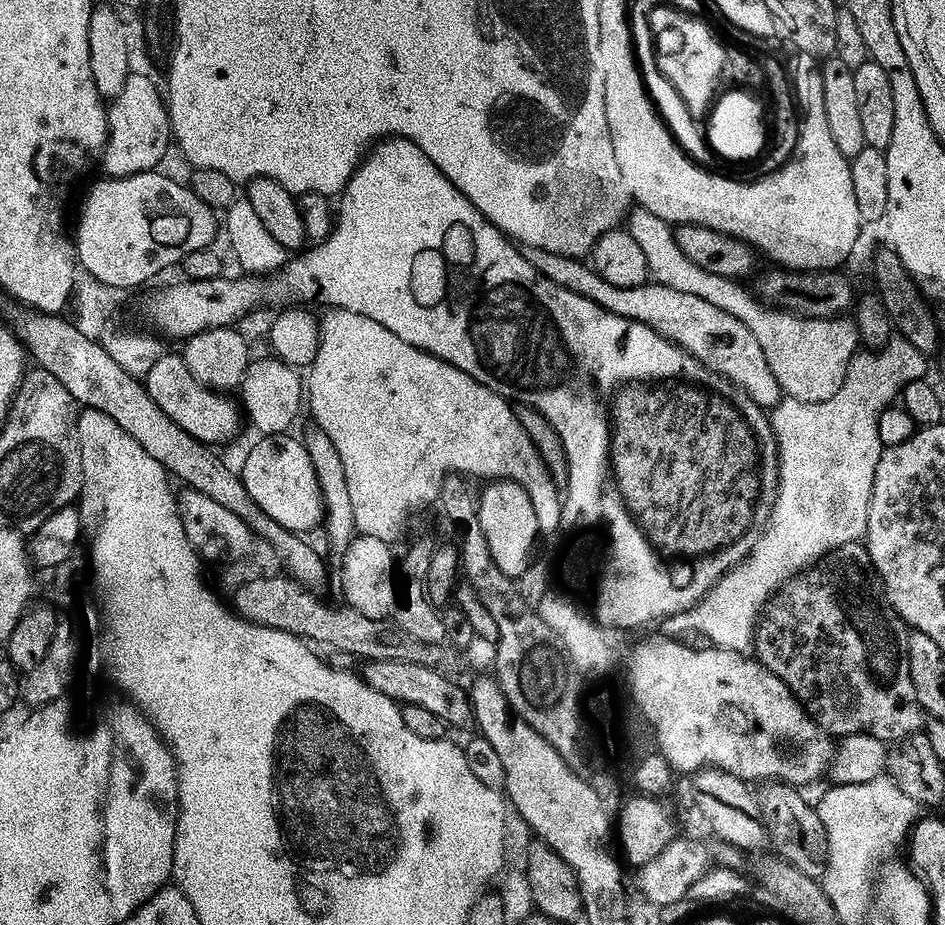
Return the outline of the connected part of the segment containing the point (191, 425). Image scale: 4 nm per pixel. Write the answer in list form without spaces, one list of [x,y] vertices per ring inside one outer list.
[[[166,352],[147,372],[144,383],[149,396],[176,424],[209,446],[230,439],[237,432],[240,420],[242,424],[237,403],[235,406],[226,397],[229,395],[201,384],[193,376],[179,353]]]

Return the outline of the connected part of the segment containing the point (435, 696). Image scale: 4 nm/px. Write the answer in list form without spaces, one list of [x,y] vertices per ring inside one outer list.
[[[368,660],[363,666],[362,679],[376,691],[382,691],[391,700],[401,705],[417,704],[426,706],[432,714],[438,714],[445,725],[461,724],[464,728],[472,728],[474,717],[472,715],[472,701],[469,693],[464,692],[455,684],[451,675],[432,669],[430,666],[419,665],[418,662]]]

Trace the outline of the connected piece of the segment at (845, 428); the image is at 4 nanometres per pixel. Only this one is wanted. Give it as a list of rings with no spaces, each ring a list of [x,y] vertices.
[[[896,334],[875,350],[858,350],[852,355],[846,378],[834,398],[826,398],[822,402],[802,402],[791,398],[778,401],[776,407],[771,409],[770,419],[776,435],[776,450],[780,453],[780,484],[776,488],[776,501],[768,524],[755,550],[737,569],[727,572],[699,603],[684,612],[664,617],[660,624],[663,634],[675,638],[691,634],[706,636],[717,647],[747,653],[755,643],[759,618],[775,593],[837,548],[865,539],[874,470],[882,451],[876,423],[884,408],[901,395],[906,384],[929,375],[928,364],[924,360],[927,360],[925,353],[910,346],[904,336]]]

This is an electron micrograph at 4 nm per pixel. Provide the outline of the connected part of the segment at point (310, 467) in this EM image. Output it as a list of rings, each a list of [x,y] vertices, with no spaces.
[[[264,434],[260,441],[244,456],[244,465],[238,468],[241,481],[245,484],[250,497],[274,521],[280,523],[288,531],[308,534],[312,527],[319,525],[324,519],[324,495],[320,492],[320,483],[314,470],[314,462],[306,450],[303,439],[292,437],[292,434]]]

